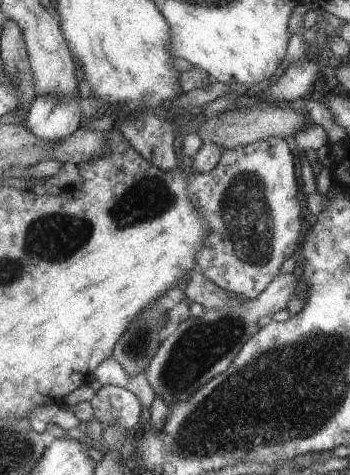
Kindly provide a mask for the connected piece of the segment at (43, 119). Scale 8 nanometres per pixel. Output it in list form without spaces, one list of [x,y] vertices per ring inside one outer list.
[[[50,95],[36,96],[25,114],[26,126],[36,137],[58,143],[81,127],[81,99],[58,101]]]

